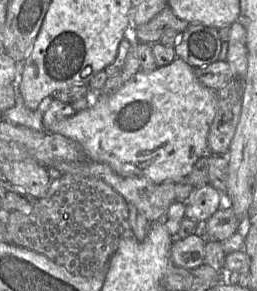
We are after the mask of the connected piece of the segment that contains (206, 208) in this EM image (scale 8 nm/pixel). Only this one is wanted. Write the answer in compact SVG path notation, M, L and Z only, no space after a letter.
M209 183L195 188L185 203L185 217L204 224L219 209L220 193Z

